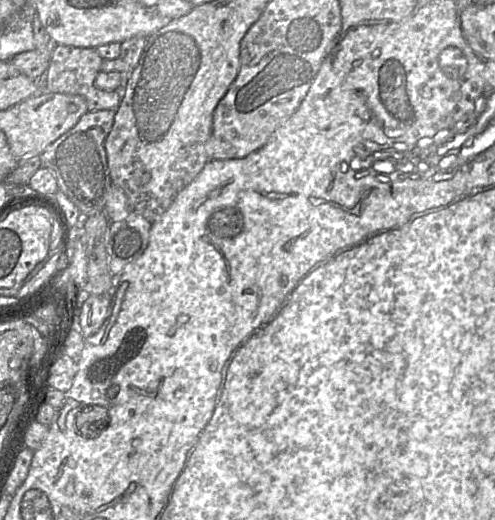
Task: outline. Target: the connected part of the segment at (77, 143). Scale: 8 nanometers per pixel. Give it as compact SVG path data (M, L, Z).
M115 110L88 111L73 128L39 155L41 166L53 172L58 189L77 207L82 216L104 211L107 194L112 185L105 140L114 124L115 113Z

